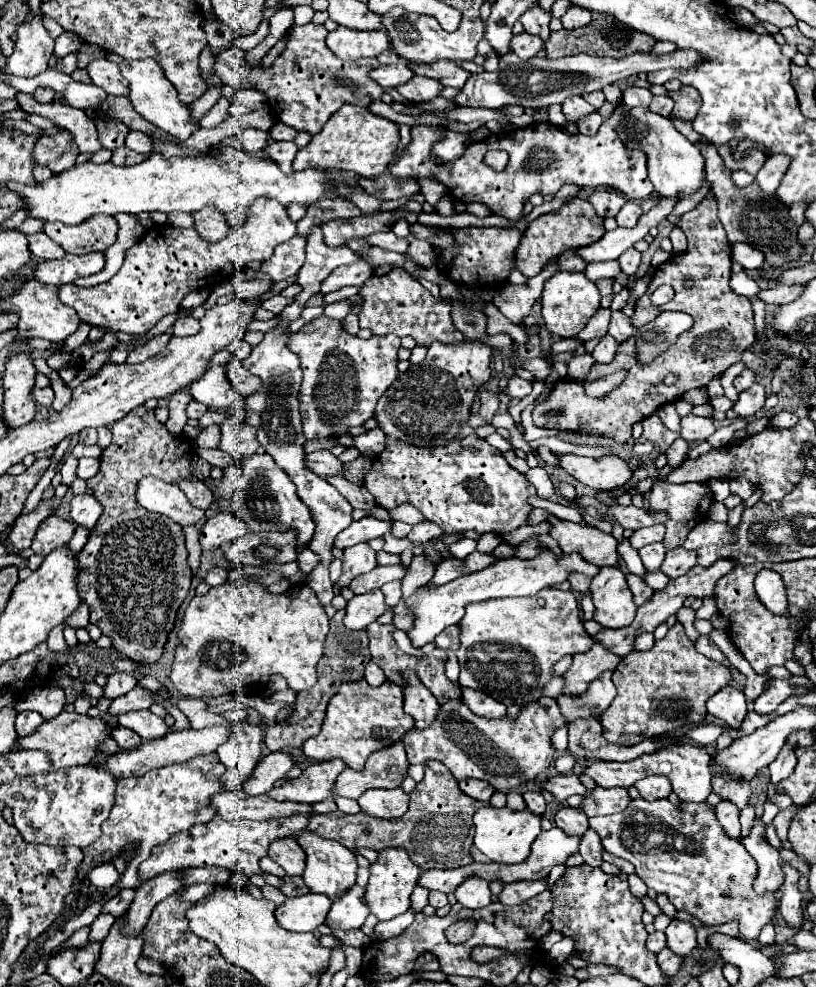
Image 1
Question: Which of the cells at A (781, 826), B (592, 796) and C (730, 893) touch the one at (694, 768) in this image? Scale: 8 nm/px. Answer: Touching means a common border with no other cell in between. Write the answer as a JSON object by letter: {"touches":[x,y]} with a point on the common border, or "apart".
{"A":"apart","B":{"touches":[611,787]},"C":{"touches":[694,802]}}

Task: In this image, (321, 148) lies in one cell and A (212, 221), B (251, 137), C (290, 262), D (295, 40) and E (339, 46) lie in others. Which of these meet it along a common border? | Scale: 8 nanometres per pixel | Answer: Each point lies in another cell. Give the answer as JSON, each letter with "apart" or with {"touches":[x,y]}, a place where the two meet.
{"A":"apart","B":"apart","C":"apart","D":{"touches":[336,111]},"E":"apart"}

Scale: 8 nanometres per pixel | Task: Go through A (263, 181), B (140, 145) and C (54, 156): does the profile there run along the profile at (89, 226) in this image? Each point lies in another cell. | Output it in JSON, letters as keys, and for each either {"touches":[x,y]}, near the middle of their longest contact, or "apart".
{"A":{"touches":[82,221]},"B":"apart","C":"apart"}

